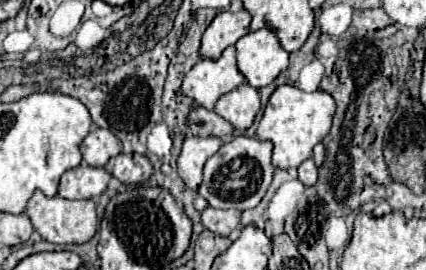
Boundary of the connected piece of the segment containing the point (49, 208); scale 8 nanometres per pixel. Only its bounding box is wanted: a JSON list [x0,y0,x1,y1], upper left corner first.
[26,192,96,244]

